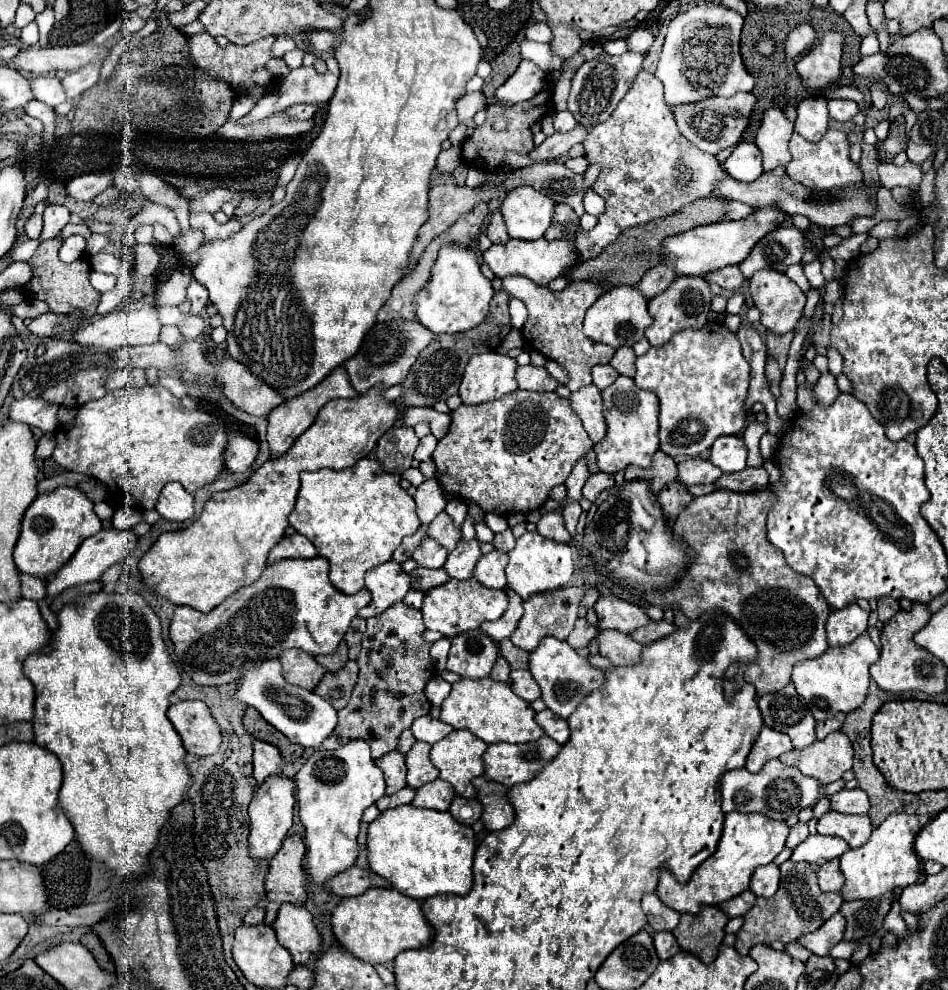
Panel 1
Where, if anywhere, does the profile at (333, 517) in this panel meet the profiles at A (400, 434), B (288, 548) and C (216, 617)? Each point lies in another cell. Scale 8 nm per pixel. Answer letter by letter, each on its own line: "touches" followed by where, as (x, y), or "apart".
A: touches (383, 469)
B: touches (309, 540)
C: touches (330, 580)

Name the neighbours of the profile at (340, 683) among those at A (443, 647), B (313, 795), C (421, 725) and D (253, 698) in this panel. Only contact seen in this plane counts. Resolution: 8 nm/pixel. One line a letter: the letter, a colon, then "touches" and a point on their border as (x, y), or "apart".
A: apart
B: apart
C: apart
D: touches (326, 700)

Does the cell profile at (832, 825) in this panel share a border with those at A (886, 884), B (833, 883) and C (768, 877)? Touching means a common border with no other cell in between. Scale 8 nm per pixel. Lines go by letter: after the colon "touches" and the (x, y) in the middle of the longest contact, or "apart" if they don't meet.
A: touches (866, 841)
B: apart
C: apart

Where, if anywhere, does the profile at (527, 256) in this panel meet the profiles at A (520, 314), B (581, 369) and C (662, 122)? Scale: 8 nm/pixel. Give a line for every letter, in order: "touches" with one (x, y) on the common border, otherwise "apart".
A: apart
B: touches (527, 279)
C: touches (577, 251)

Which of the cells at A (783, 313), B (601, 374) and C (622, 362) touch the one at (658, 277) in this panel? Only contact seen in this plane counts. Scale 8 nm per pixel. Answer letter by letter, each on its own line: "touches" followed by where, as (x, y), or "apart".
A: apart
B: apart
C: apart

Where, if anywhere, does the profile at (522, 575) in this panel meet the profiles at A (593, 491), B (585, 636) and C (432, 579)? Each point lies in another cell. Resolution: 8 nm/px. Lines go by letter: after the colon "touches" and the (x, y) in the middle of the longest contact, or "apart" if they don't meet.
A: apart
B: apart
C: apart

